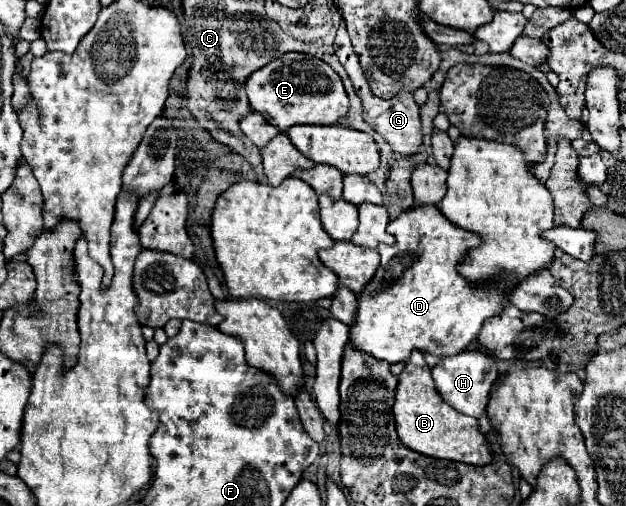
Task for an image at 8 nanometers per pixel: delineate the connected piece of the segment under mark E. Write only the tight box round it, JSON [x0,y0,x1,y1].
[246,53,350,131]

